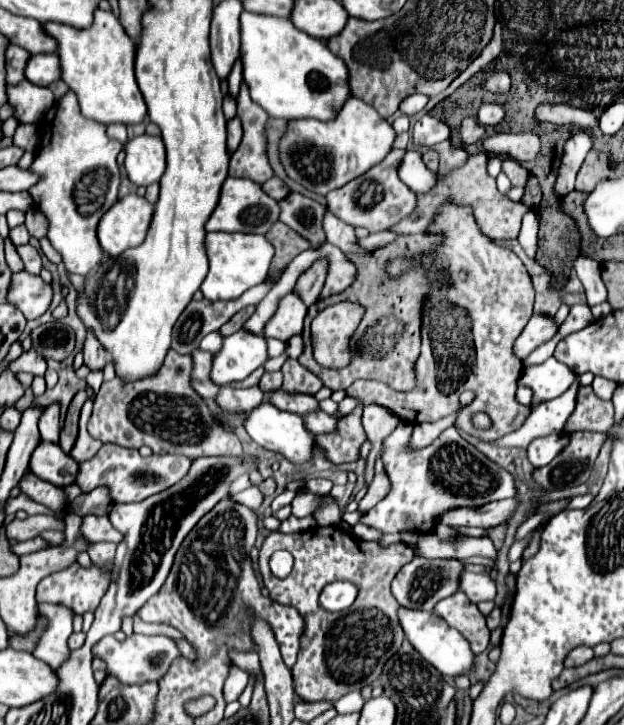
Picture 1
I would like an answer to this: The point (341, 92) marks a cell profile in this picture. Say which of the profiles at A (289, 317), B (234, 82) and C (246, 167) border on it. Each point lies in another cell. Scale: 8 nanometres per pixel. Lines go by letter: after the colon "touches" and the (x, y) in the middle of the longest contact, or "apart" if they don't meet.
A: apart
B: touches (241, 69)
C: touches (253, 100)

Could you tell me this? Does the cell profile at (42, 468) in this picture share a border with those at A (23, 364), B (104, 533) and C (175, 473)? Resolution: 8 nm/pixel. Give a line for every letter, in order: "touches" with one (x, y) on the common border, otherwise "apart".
A: apart
B: apart
C: touches (77, 473)

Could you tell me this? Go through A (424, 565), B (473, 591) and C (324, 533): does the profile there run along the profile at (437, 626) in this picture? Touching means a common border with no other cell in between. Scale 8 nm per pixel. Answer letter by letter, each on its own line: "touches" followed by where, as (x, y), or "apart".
A: touches (416, 609)
B: apart
C: touches (399, 622)

